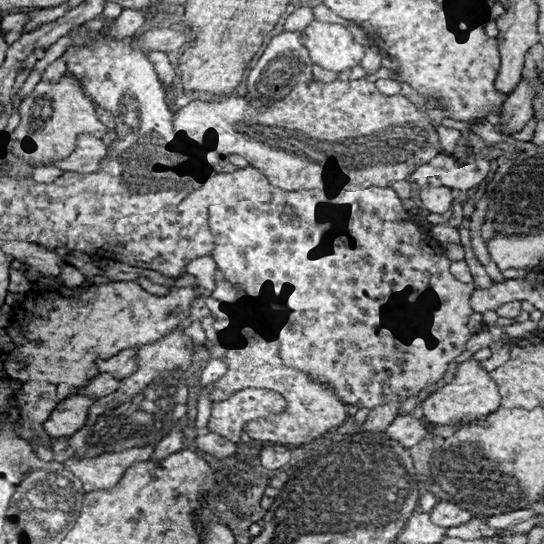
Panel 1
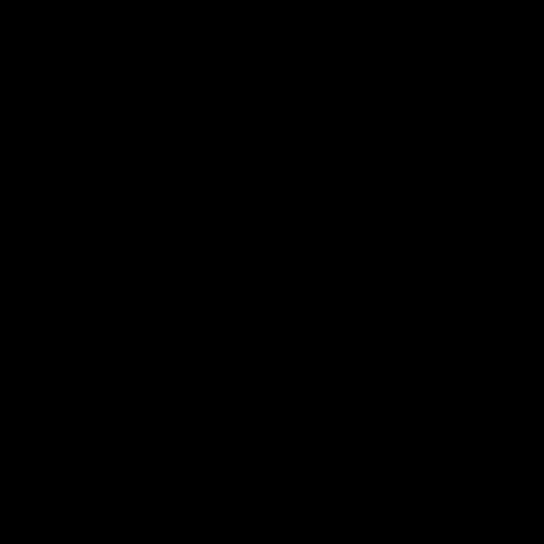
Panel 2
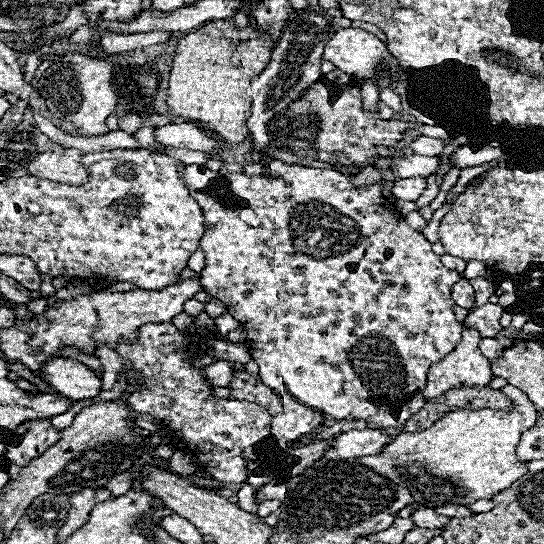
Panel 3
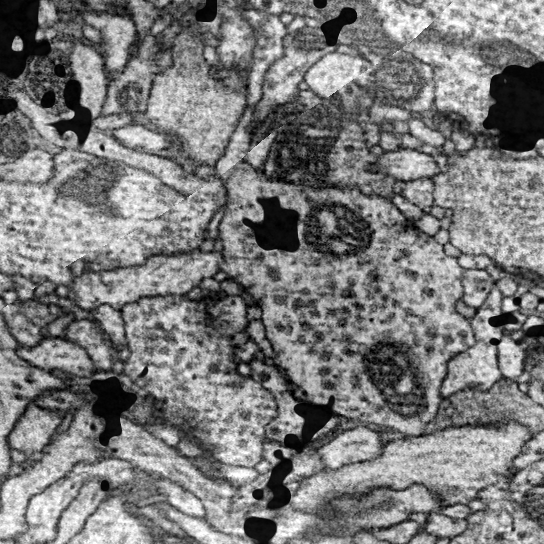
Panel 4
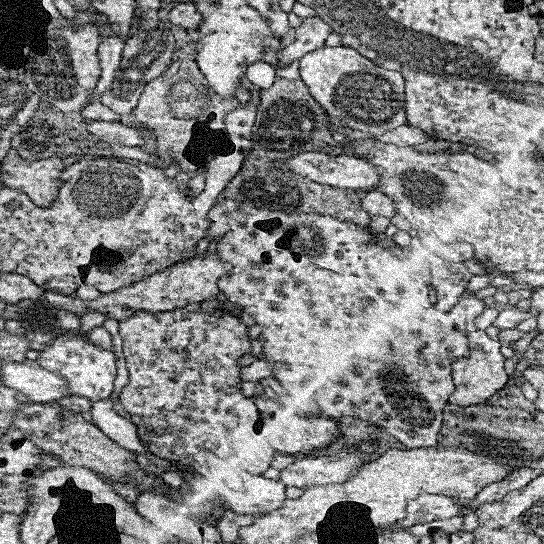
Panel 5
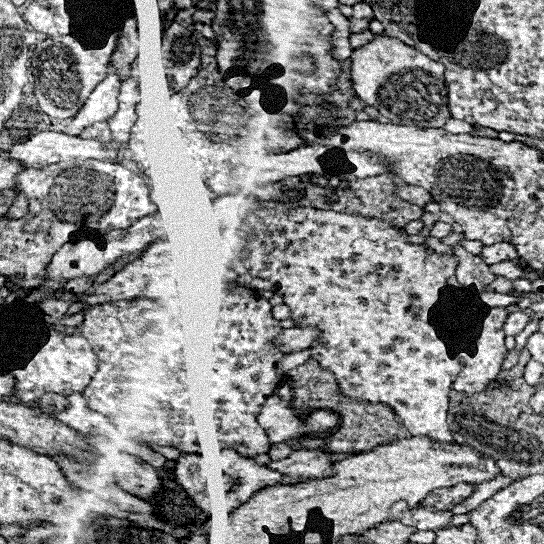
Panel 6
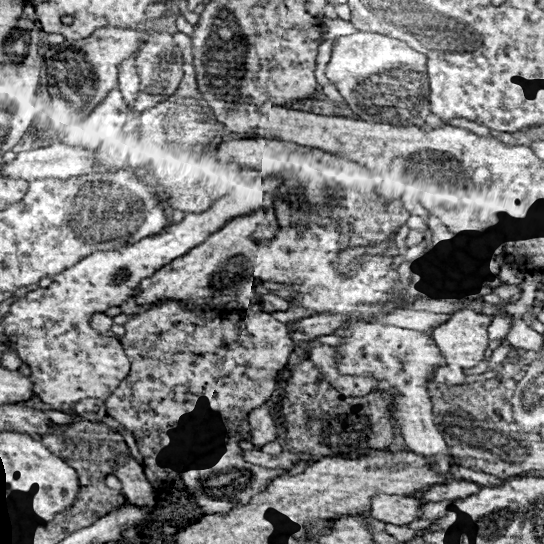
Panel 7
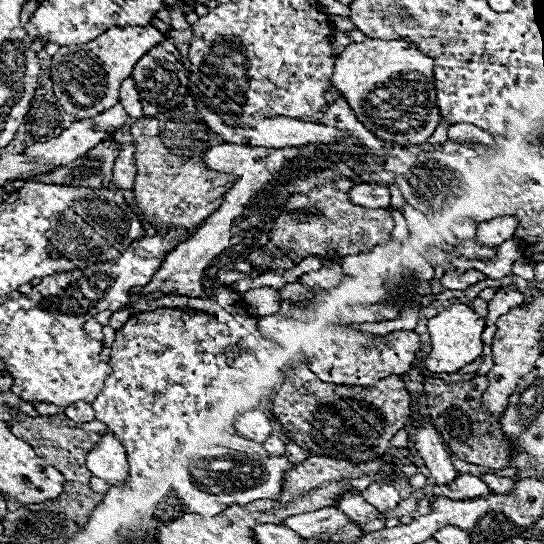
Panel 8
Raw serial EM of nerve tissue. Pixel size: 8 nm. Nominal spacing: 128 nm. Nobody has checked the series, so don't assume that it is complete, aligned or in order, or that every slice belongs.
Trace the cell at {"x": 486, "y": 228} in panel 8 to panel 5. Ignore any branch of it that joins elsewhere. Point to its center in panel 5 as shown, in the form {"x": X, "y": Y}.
{"x": 463, "y": 252}

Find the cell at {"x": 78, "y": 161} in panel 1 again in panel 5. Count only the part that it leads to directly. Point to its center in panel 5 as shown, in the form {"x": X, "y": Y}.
{"x": 39, "y": 177}

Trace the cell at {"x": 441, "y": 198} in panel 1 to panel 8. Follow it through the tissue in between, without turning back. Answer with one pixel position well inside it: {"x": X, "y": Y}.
{"x": 372, "y": 196}

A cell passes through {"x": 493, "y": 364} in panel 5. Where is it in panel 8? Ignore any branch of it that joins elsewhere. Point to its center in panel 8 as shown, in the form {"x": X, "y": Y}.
{"x": 456, "y": 334}

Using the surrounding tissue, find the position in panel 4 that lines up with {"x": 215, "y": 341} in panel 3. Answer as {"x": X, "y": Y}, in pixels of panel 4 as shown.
{"x": 228, "y": 320}

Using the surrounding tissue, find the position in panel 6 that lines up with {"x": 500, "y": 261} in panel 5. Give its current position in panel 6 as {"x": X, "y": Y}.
{"x": 538, "y": 264}

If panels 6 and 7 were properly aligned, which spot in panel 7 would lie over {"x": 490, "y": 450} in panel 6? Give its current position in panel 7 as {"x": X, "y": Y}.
{"x": 477, "y": 447}

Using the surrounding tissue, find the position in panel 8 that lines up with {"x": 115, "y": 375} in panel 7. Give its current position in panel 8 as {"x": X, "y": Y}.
{"x": 104, "y": 377}

